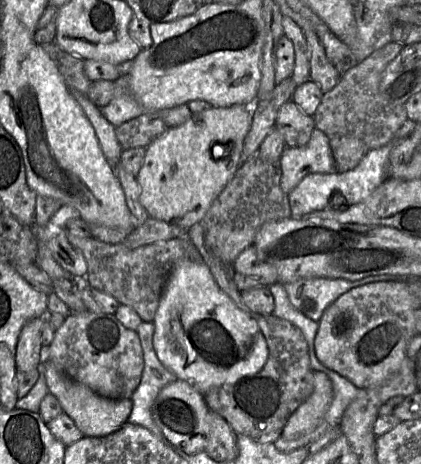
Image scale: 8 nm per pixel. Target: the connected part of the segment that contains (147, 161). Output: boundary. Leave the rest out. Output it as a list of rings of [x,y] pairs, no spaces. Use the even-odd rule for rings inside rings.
[[[235,104],[227,108],[203,110],[177,127],[169,127],[147,146],[142,168],[136,175],[140,202],[150,217],[189,229],[200,222],[215,198],[225,188],[242,163],[241,154],[252,122],[252,106]]]

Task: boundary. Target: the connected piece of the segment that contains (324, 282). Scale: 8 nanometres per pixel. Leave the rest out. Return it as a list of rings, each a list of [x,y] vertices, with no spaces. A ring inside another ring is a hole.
[[[304,278],[283,284],[291,304],[316,321],[339,296],[360,285],[360,281],[332,278]]]

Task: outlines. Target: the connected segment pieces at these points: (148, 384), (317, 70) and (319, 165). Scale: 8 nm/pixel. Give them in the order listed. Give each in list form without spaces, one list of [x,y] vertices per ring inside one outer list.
[[[142,321],[137,328],[143,351],[144,369],[139,386],[131,396],[133,407],[128,422],[146,428],[156,438],[171,446],[153,420],[152,406],[160,391],[176,381],[177,377],[159,361],[153,346],[153,333],[153,322]]]
[[[313,28],[302,29],[310,52],[310,76],[323,93],[332,90],[340,81],[340,72],[328,60],[318,35]]]
[[[314,128],[309,142],[302,147],[286,147],[280,159],[281,179],[280,187],[285,193],[290,193],[299,182],[309,174],[335,172],[335,161],[332,154],[329,138],[326,133]]]

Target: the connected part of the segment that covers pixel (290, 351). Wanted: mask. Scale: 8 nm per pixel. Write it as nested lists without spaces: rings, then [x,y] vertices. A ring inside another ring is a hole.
[[[251,314],[267,342],[268,359],[265,366],[256,374],[212,388],[203,396],[210,411],[220,415],[236,434],[247,436],[259,443],[274,443],[281,436],[289,417],[313,393],[314,371],[310,365],[307,342],[296,326],[272,314]]]

